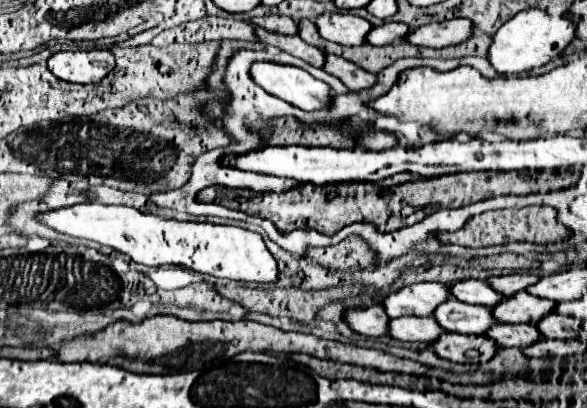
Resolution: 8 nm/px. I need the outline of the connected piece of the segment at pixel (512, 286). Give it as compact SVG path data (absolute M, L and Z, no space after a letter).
M509 274L509 276L489 278L489 284L505 296L513 296L521 290L527 290L527 286L535 284L537 280L539 280L539 276L535 276L535 274Z

